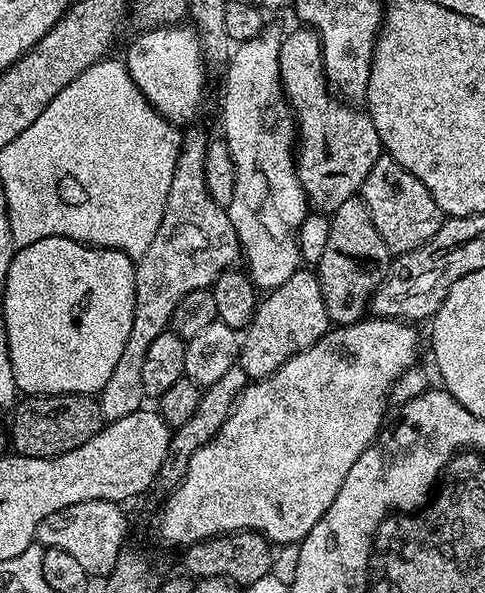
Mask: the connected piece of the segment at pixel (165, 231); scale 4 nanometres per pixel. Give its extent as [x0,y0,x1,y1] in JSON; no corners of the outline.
[99,127,243,422]

